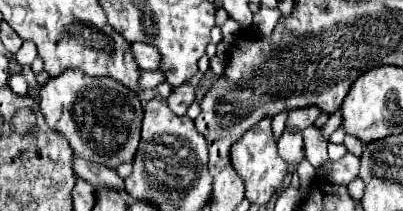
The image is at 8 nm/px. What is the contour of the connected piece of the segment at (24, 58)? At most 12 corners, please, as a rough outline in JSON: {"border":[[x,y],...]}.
{"border":[[24,41],[16,53],[20,65],[32,65],[38,57],[36,45],[32,41]]}

